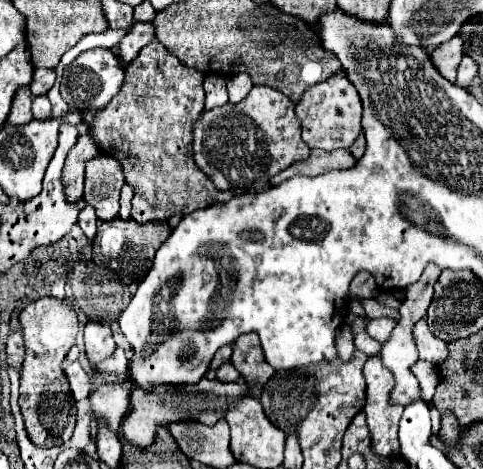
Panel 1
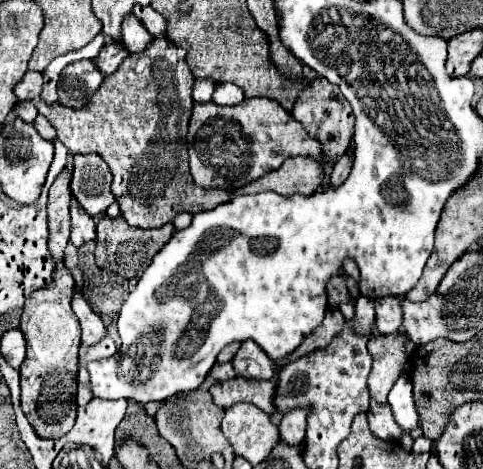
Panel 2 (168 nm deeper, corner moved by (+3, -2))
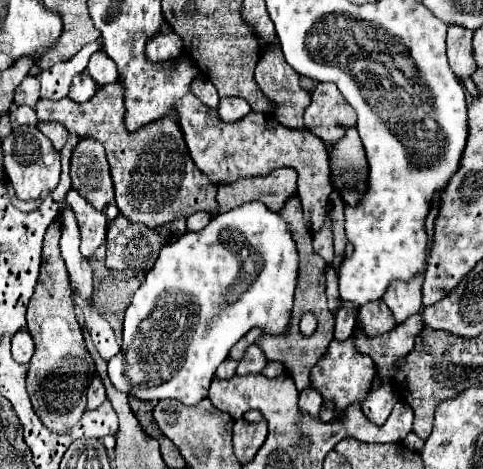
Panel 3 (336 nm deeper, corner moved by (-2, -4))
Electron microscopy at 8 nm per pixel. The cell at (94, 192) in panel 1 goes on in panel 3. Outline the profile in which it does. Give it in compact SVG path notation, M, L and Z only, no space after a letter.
M82 139L70 161L72 187L98 211L114 201L114 183L110 177L104 147L94 139Z

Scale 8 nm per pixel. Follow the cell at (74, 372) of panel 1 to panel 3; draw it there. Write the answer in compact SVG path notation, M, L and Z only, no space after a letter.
M96 375L88 387L88 409L96 409L98 405L102 405L106 399L106 389L102 385L102 379Z

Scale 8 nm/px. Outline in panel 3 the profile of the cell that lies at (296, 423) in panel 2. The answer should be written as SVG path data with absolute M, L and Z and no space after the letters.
M308 387L308 389L304 389L304 391L300 393L298 407L300 407L302 413L306 413L306 415L318 419L318 415L320 415L320 407L322 407L322 397L318 395L318 391L314 391L314 389Z

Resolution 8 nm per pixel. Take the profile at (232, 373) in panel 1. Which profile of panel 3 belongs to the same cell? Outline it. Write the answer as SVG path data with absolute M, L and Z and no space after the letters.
M226 359L226 363L222 363L220 367L218 367L218 371L216 371L216 377L218 379L230 379L230 377L234 377L236 375L236 361L232 361L232 359Z

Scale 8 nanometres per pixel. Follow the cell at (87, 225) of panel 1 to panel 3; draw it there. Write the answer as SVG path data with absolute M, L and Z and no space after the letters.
M74 189L68 191L66 195L66 203L72 207L78 227L80 227L80 253L84 257L92 257L94 251L104 243L106 239L106 215L102 211L94 211L94 207L90 207Z

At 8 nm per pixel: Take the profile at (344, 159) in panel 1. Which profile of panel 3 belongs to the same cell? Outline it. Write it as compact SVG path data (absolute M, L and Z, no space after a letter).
M292 167L274 169L266 177L246 177L234 185L218 185L220 213L234 209L246 201L262 201L272 211L280 211L284 203L296 195L298 173Z

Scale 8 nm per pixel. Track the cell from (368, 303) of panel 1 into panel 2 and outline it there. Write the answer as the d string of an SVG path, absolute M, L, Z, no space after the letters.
M333 275L329 281L327 281L327 299L329 299L329 305L337 307L339 303L349 303L349 291L345 289L345 281L339 277L339 275Z

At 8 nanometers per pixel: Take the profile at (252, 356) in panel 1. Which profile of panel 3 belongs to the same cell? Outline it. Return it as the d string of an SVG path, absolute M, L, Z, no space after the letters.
M254 343L254 345L250 345L248 349L246 349L246 353L244 353L244 357L240 359L240 363L238 363L238 369L236 369L236 373L238 375L248 375L248 373L260 373L264 367L266 367L266 363L268 363L268 359L266 359L266 355L264 355L264 351Z

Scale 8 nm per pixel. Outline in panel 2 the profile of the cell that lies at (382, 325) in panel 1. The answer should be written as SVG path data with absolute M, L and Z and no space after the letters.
M389 295L375 301L375 325L379 335L391 335L401 329L403 317L401 317L401 301L405 295Z

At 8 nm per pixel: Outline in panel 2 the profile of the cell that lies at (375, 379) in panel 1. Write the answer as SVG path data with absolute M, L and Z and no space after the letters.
M393 333L389 337L373 337L369 343L369 353L373 357L373 369L369 373L369 391L371 397L379 403L387 401L387 393L391 391L393 383L399 379L403 365L407 361L405 355L405 341L403 333Z

